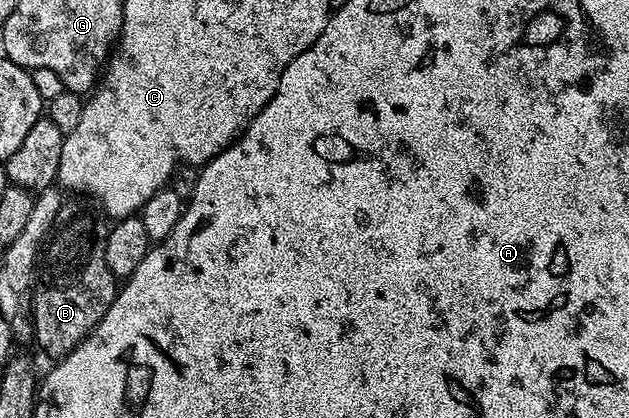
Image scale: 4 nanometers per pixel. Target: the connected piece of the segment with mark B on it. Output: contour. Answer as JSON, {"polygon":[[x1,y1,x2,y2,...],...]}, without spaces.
{"polygon":[[65,202,60,208,60,218,56,221,54,230,49,234,46,240,46,246,43,248,42,254,38,260,38,270,36,272,36,286,32,292,32,329,34,332,34,343,37,343,46,354,49,360,59,361,64,356,69,355,80,344,84,338,95,329,98,321,102,321,102,317,106,313,106,309,110,309,112,302,116,300,116,292,118,290,118,280,112,274,110,265,106,265,106,237,108,236,109,220,103,214,95,215,92,211,83,211,76,203]]}

